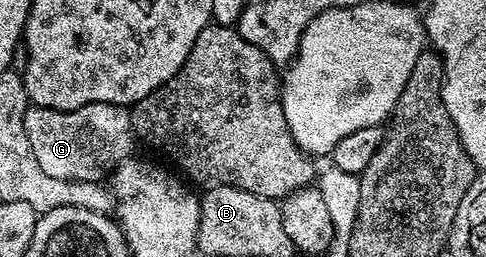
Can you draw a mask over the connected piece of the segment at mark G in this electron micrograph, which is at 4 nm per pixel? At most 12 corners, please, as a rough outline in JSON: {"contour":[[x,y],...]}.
{"contour":[[31,105],[49,177],[103,183],[137,146],[130,110]]}

